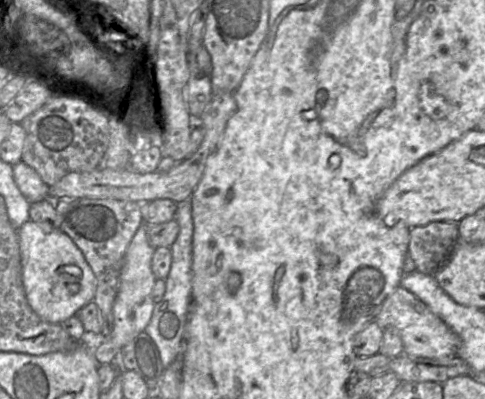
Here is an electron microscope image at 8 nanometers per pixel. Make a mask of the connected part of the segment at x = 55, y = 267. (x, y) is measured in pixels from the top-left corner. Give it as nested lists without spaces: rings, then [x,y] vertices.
[[[32,220],[25,222],[17,232],[26,299],[42,320],[61,324],[93,301],[95,275],[69,236],[60,229],[44,229]]]

